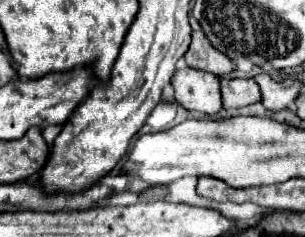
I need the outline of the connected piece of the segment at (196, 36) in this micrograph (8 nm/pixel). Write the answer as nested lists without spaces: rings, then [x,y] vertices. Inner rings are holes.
[[[201,31],[191,33],[191,45],[189,45],[183,59],[185,59],[185,63],[189,67],[211,71],[211,73],[215,73],[219,77],[227,75],[227,73],[231,73],[235,69],[233,63],[229,61],[229,57],[225,57],[221,51],[215,51]]]

